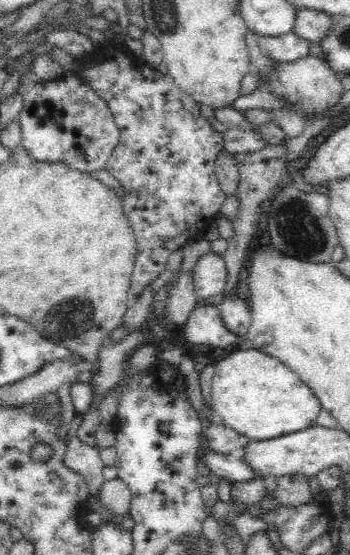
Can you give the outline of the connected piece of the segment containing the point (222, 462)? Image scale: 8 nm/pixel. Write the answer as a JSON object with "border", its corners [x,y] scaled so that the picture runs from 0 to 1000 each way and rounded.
{"border":[[[589,809],[577,822],[577,834],[606,850],[660,870],[703,868],[734,858],[734,850],[697,831],[697,814],[680,809],[660,818],[623,818]]]}

